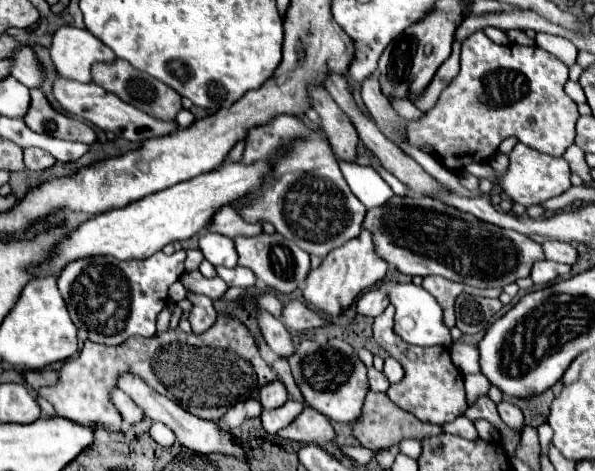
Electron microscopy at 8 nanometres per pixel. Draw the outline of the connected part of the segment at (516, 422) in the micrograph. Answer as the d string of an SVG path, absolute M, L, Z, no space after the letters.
M506 400L498 402L498 414L500 414L502 422L510 428L520 428L524 424L524 416L522 416L520 408L514 406L512 402L506 402Z

